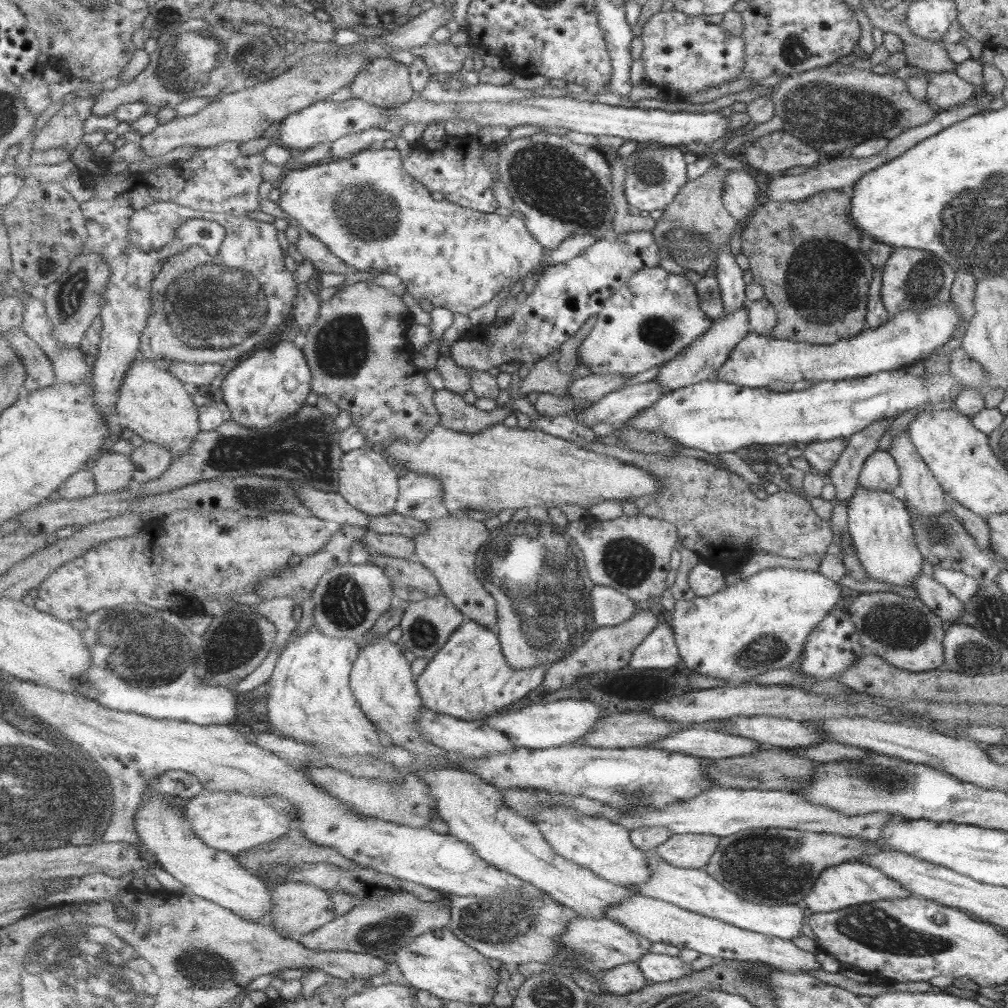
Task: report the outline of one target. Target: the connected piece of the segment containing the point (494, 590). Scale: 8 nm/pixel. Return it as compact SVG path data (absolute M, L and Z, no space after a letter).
M520 509L506 524L492 530L488 542L479 549L477 564L477 576L497 601L497 633L509 666L521 670L554 664L583 646L598 627L593 614L596 583L589 576L584 550L565 528L552 521L549 509Z

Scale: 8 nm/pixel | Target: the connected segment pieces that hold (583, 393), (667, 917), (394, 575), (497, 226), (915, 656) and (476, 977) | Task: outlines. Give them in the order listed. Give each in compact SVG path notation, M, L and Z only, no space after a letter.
M615 373L579 377L572 382L573 386L567 390L567 395L573 397L573 401L577 404L585 403L585 401L601 401L601 398L606 395L625 387L631 377L633 376L615 375Z
M636 891L622 904L608 906L606 917L621 922L652 943L661 942L677 946L679 949L693 949L712 958L760 962L785 972L806 972L820 968L813 953L795 947L789 939L743 930L741 927L731 926L716 918L709 918L708 915L697 914L671 902L651 898Z
M371 551L371 556L369 563L386 570L396 598L408 603L443 594L433 571L419 560L389 556L374 551Z
M376 147L352 153L347 159L289 169L281 178L279 190L279 206L300 224L301 230L307 229L324 242L349 268L396 274L403 279L415 300L427 298L435 307L461 314L469 314L471 310L489 304L499 292L503 292L503 288L512 287L529 274L539 277L552 264L573 260L601 239L592 234L575 235L547 252L531 234L524 217L489 214L459 206L446 198L433 200L428 187L405 170L397 149Z
M889 591L859 593L849 604L847 616L864 650L876 654L891 666L912 673L943 667L942 638L946 623L918 598L905 598Z
M436 928L417 936L401 947L394 960L401 967L409 984L416 990L427 990L438 998L469 1004L489 1005L499 986L499 974L479 951L457 938L450 928Z

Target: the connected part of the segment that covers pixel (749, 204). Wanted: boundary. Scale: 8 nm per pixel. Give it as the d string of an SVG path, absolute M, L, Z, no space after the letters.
M730 169L724 176L723 205L733 218L743 222L753 211L757 186L749 172Z

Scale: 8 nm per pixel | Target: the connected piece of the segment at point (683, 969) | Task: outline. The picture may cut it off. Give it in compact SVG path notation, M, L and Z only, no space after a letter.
M652 951L637 962L645 976L653 982L681 980L693 972L693 968L681 958L667 954L654 954Z

